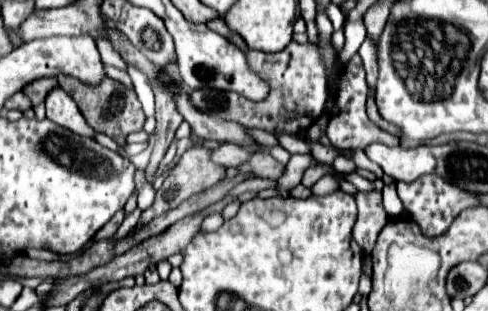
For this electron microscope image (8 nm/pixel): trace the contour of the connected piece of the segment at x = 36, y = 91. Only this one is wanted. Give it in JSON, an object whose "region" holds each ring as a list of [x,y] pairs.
{"region":[[[41,78],[41,80],[35,80],[29,86],[25,86],[23,92],[31,98],[33,106],[37,106],[45,100],[45,94],[49,94],[49,90],[53,90],[57,86],[59,86],[59,82],[55,78]]]}

